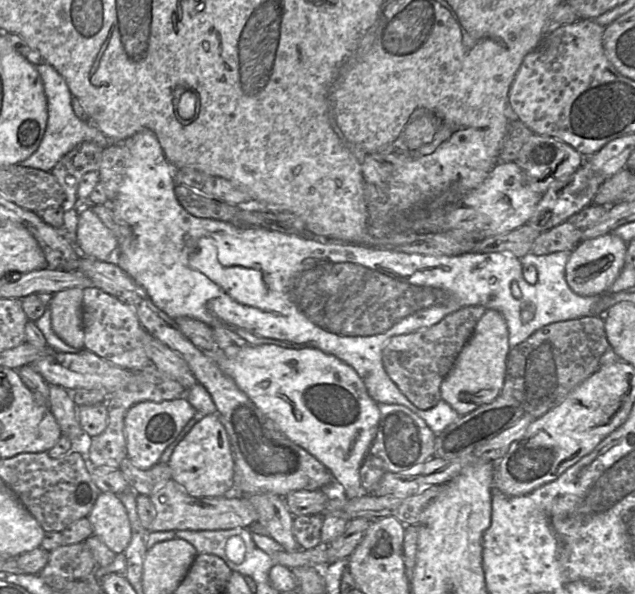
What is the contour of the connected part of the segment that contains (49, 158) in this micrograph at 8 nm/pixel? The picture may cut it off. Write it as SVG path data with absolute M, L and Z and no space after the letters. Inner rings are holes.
M42 63L35 65L44 85L44 91L47 99L48 119L43 138L37 150L27 159L18 163L23 167L32 167L43 171L51 171L57 162L69 151L71 151L78 144L89 141L94 142L101 147L106 147L110 143L120 143L125 151L125 174L124 179L119 188L116 198L108 204L117 217L130 225L133 238L131 242L122 242L119 244L117 252L113 258L117 266L125 271L136 283L142 286L147 292L148 296L156 307L170 316L172 319L179 317L188 317L199 320L210 327L221 327L228 329L233 333L244 339L248 345L265 345L271 344L290 349L314 348L327 354L333 355L352 367L361 378L369 396L378 404L397 404L404 406L421 418L430 430L438 436L448 426L453 424L460 418L460 415L445 401L440 400L434 407L428 410L422 410L413 405L395 383L390 379L386 373L382 363L382 350L385 344L395 336L410 334L432 327L440 322L446 316L458 311L459 309L479 305L485 307L487 310L499 311L507 324L509 346L511 348L517 346L519 343L526 340L536 330L551 323L558 321L566 321L577 319L584 316L593 316L593 308L598 301L605 294L597 294L591 296L580 296L573 292L565 278L565 267L568 262L571 252L559 251L547 255L535 255L531 252L517 258L513 255L501 252L476 253L469 252L456 256L431 256L417 253L404 253L392 250L377 249L374 247L352 245L352 244L336 244L329 242L320 242L314 239L302 238L294 234L285 234L278 231L260 229L260 228L240 228L228 222L213 220L208 218L198 218L189 214L178 202L174 188L175 181L173 175L173 167L166 159L162 147L155 135L149 129L144 129L133 136L127 138L123 142L111 142L95 125L91 122L80 120L74 113L71 106L72 94L68 85L62 75L50 64ZM522 265L532 265L537 269L538 281L536 284L529 284L523 277Z

